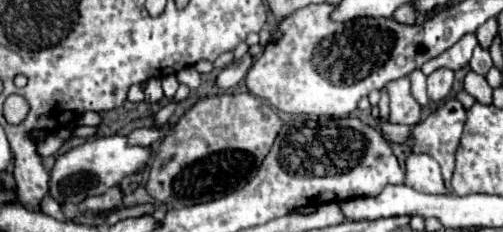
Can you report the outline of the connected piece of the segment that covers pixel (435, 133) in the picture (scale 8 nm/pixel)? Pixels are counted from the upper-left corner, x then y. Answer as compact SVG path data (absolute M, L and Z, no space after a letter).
M448 99L412 129L414 153L432 155L440 163L446 181L454 173L454 153L458 149L464 123L466 109L458 99Z

